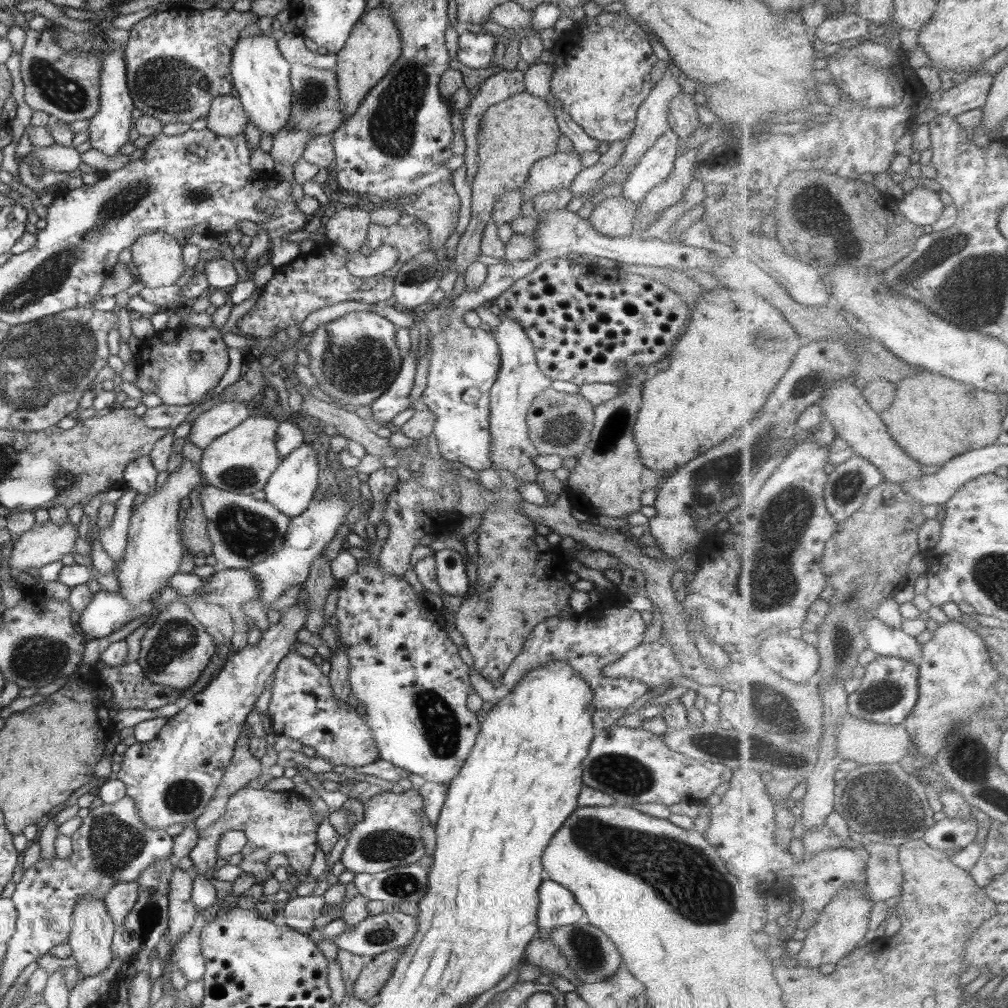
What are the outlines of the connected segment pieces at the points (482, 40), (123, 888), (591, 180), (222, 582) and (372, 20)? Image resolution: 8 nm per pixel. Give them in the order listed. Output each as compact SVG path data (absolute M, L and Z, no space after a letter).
M465 29L459 33L457 59L470 68L487 68L492 63L496 39L492 33L472 33Z
M136 881L113 884L103 896L107 911L114 919L117 927L123 926L125 918L135 907L138 898L138 883Z
M626 140L612 142L606 153L601 154L600 160L590 166L583 168L576 178L571 182L571 193L573 196L590 192L599 180L619 161L620 156L624 154L626 148Z
M224 569L203 578L199 598L224 607L232 617L234 634L228 640L237 650L246 647L250 627L242 604L259 597L259 586L246 569Z
M380 4L376 9L364 13L354 26L342 50L336 54L334 71L339 88L339 102L345 119L350 118L363 103L366 95L386 76L402 52L402 41L389 10Z

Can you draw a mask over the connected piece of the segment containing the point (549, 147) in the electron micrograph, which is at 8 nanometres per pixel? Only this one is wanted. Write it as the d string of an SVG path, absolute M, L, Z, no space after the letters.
M526 91L513 94L510 98L490 106L482 115L477 134L478 168L470 183L471 218L456 246L454 265L458 276L464 274L472 262L478 261L483 231L490 221L498 196L520 189L528 178L531 166L537 160L559 152L556 148L560 135L551 103Z

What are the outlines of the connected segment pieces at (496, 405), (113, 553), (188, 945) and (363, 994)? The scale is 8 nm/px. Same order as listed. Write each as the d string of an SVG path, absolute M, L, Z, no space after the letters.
M498 314L501 321L494 334L500 349L500 371L489 392L491 461L496 471L509 470L521 482L535 482L541 471L534 464L539 452L530 440L526 417L536 395L550 387L553 380L539 370L532 341L524 327L517 320Z
M132 489L126 491L116 502L116 513L109 527L99 529L99 538L102 548L114 562L119 562L124 556L127 547L127 536L131 512L134 502L139 495Z
M193 929L182 933L172 947L171 960L190 982L200 980L206 970L200 933Z
M405 947L387 950L376 955L370 963L364 965L358 978L352 983L350 996L367 1000L378 995L391 977L395 964L399 961L403 950L405 950Z

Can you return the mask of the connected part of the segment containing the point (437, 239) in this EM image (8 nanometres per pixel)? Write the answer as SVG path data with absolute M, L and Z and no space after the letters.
M445 178L413 197L409 212L426 224L430 236L429 248L443 252L446 240L456 232L460 218L460 197L452 179Z

